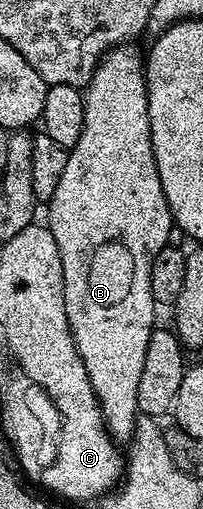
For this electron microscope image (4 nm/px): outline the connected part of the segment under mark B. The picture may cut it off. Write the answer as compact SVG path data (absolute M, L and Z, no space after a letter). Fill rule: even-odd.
M124 44L108 50L87 83L83 96L85 124L81 128L81 140L70 147L65 172L61 172L46 218L61 256L65 316L69 320L71 335L93 384L107 431L119 444L130 443L135 436L135 420L139 414L137 384L141 381L141 368L145 364L145 348L149 348L151 331L157 326L157 303L149 288L149 268L153 256L168 245L170 238L167 237L173 231L171 209L161 188L161 176L157 176L151 147L145 58L133 47Z

